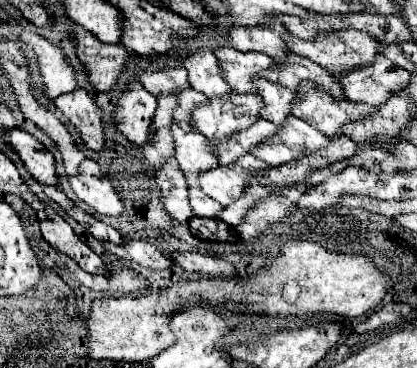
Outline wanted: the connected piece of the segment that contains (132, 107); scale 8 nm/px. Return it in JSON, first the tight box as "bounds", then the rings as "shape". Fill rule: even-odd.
{"bounds":[114,81,156,145],"shape":[[[130,81],[128,87],[118,95],[118,105],[114,107],[114,127],[122,137],[134,145],[142,145],[148,137],[148,123],[154,117],[156,97],[146,93],[142,85]]]}

